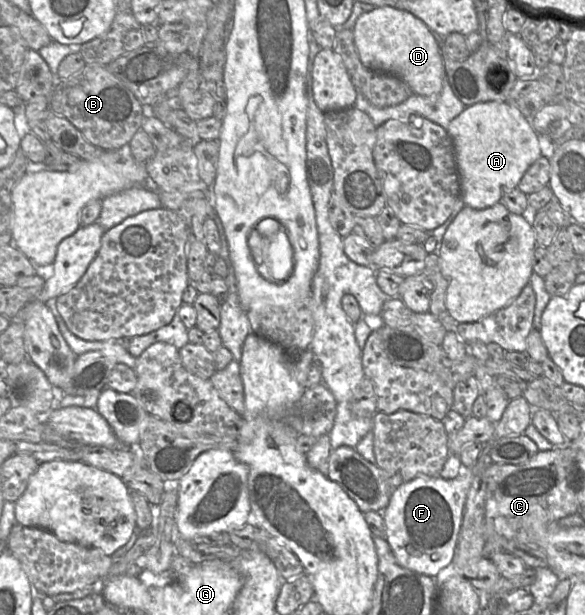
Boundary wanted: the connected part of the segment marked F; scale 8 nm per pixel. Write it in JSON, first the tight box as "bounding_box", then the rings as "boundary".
{"bounding_box":[382,467,475,578],"boundary":[[[465,467],[452,479],[417,477],[392,491],[382,513],[385,539],[400,566],[435,578],[452,561],[475,468]]]}

